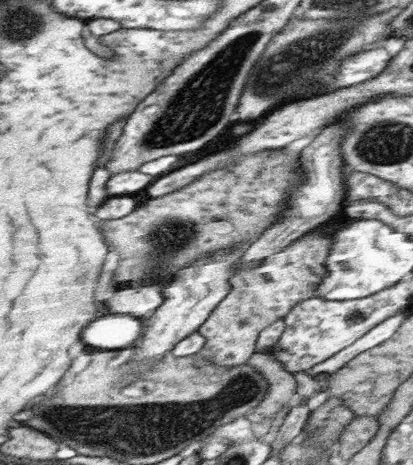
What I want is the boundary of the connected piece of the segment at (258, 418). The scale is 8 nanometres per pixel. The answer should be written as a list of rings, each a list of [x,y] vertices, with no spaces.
[[[254,353],[248,361],[251,366],[255,366],[269,383],[269,390],[262,402],[245,417],[251,422],[251,429],[254,435],[261,439],[262,436],[267,434],[273,427],[273,420],[280,412],[287,413],[284,409],[289,406],[290,403],[294,403],[297,399],[297,386],[295,377],[291,372],[288,372],[283,368],[283,364],[279,360],[275,359],[271,353],[269,354],[257,354]]]

